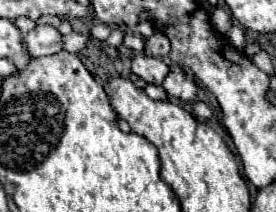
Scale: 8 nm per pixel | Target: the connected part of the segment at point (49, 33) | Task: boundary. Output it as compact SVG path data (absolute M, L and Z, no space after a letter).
M36 26L24 36L24 44L30 56L48 56L62 52L62 34L54 26Z

